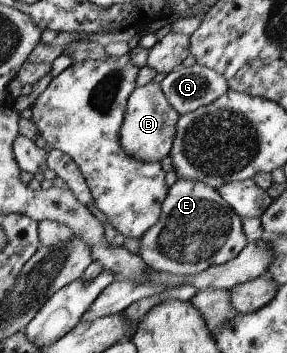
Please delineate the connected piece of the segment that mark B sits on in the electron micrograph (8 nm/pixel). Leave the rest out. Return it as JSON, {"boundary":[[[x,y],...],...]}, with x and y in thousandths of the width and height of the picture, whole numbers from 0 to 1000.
{"boundary":[[[523,229],[491,246],[474,246],[446,269],[425,351],[418,351],[415,399],[432,436],[488,459],[557,459],[589,439],[613,346],[624,323],[585,295],[557,255],[557,241]]]}

